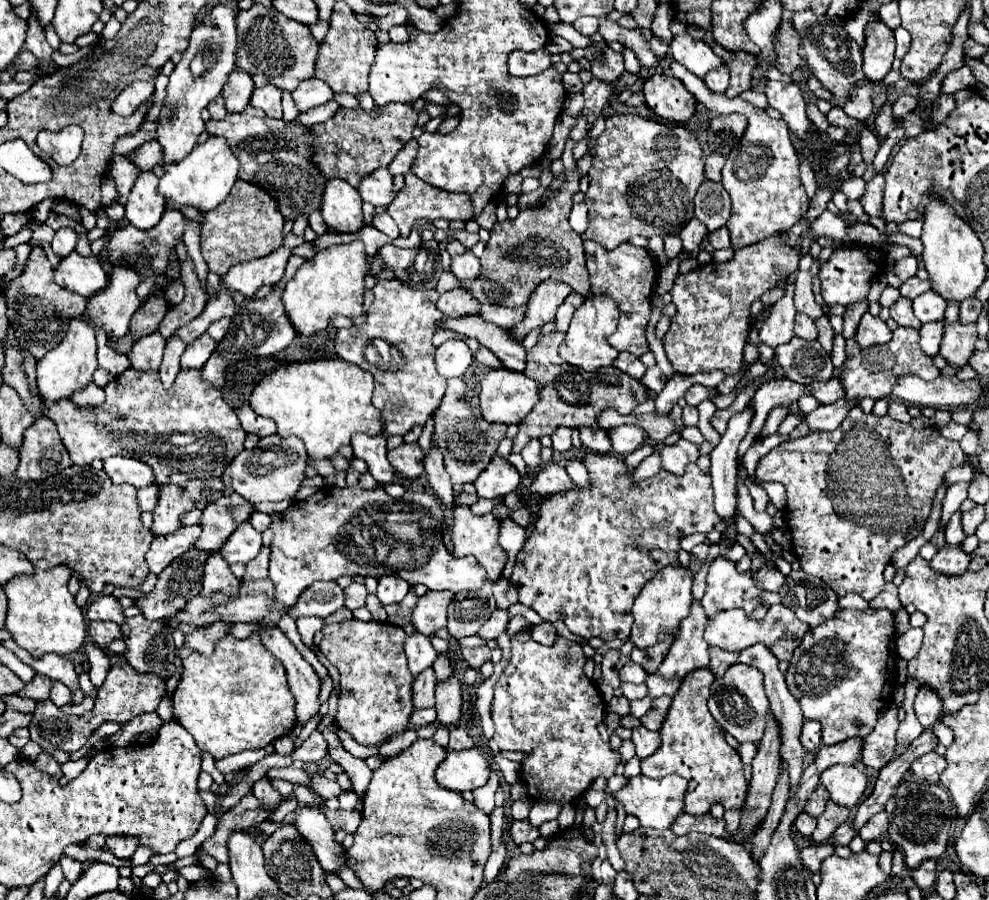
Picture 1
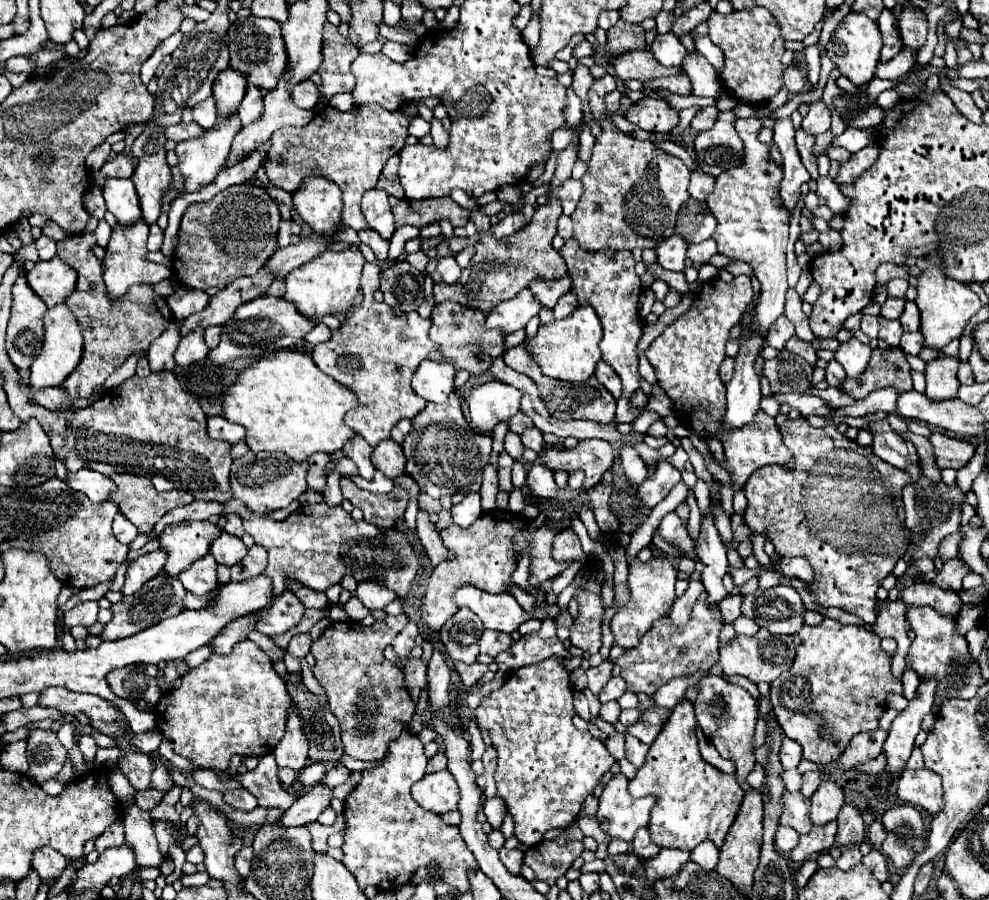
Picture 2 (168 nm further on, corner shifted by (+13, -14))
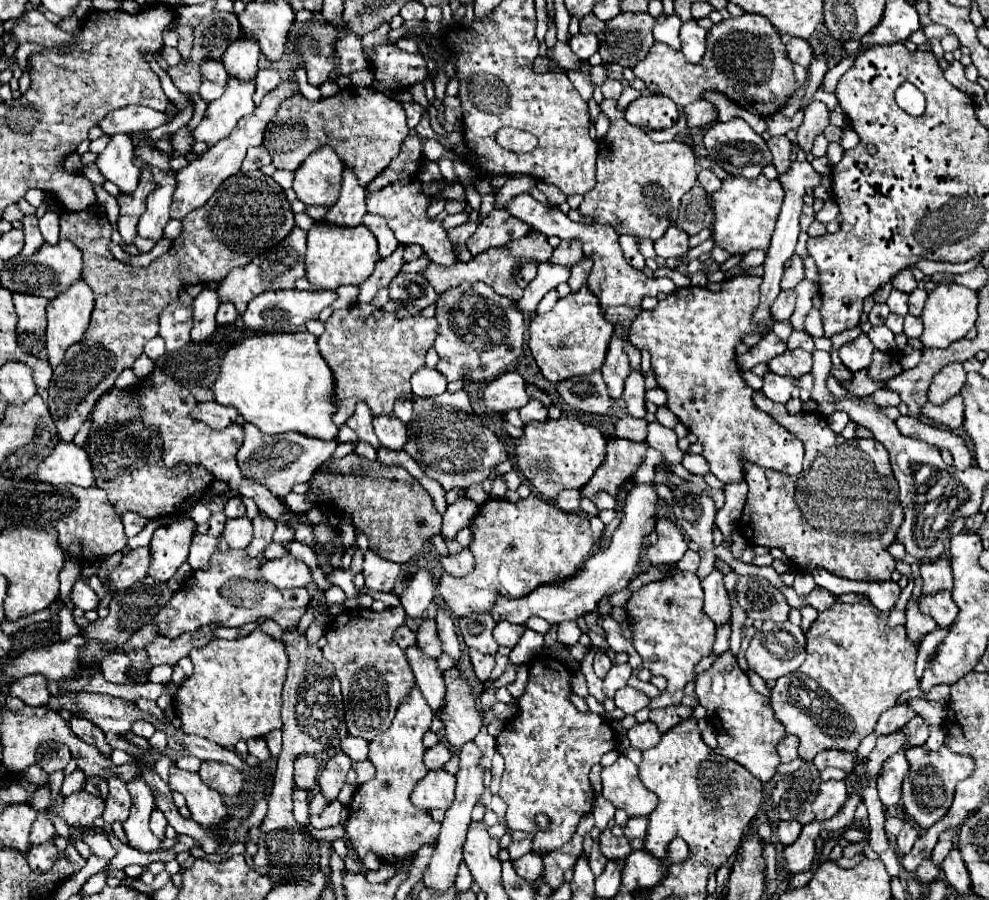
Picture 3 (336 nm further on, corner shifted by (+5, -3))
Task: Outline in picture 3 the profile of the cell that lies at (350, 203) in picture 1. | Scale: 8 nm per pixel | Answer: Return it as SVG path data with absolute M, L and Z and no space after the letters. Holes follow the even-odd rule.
M318 147L294 171L294 185L298 199L306 205L334 205L342 183L344 163L332 147Z

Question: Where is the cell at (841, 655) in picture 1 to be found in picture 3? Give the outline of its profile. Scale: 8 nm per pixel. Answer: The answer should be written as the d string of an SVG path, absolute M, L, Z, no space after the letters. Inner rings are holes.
M840 603L822 611L806 633L806 661L790 675L776 681L770 693L770 705L774 717L784 725L788 735L798 737L798 755L812 761L818 751L846 749L856 751L860 741L874 731L874 725L882 711L894 707L898 697L914 687L918 679L914 675L918 649L908 641L904 625L890 627L888 613L876 611L870 603Z

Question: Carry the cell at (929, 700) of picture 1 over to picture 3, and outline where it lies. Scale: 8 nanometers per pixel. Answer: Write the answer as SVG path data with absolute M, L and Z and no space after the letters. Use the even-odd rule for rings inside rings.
M910 597L908 605L906 605L906 631L908 631L908 639L912 641L912 645L920 643L920 637L934 631L938 625L920 611L918 607L918 597Z

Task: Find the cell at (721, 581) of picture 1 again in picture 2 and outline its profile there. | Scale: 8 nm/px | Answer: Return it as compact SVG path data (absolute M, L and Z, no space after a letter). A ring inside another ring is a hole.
M702 592L694 604L690 622L682 626L682 630L678 630L670 622L670 618L656 622L654 628L644 634L638 648L626 650L620 658L616 660L609 658L609 660L622 668L620 676L626 680L630 692L654 694L660 686L664 686L668 680L676 676L688 676L694 670L712 668L718 662L718 636L722 628L724 628L724 620L718 604L710 604L708 594Z

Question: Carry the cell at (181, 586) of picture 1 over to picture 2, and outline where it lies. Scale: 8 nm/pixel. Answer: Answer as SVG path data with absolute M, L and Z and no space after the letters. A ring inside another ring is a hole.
M160 572L156 578L146 582L136 594L124 596L118 604L112 604L112 620L104 626L104 632L100 634L102 640L118 640L118 638L128 638L140 630L146 630L146 626L154 626L154 622L160 622L162 618L170 618L178 614L184 606L184 596L186 590L180 584L178 576L170 576Z

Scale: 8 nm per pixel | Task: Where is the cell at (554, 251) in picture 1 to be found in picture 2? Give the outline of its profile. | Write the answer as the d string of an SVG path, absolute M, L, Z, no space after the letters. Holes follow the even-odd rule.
M580 130L574 132L574 138L570 142L568 148L556 152L558 158L556 158L556 172L554 172L554 178L552 178L552 192L548 194L550 202L544 204L544 206L538 206L534 216L532 216L532 222L528 226L524 226L522 230L518 230L516 234L508 236L508 238L494 238L490 234L490 222L488 222L488 214L484 214L480 210L478 204L474 204L474 200L470 196L466 196L466 192L462 190L452 190L452 198L466 210L470 210L470 220L474 222L474 226L478 228L478 234L480 234L480 240L478 244L474 246L476 252L468 264L468 268L462 270L462 276L456 284L450 284L446 286L444 282L440 284L434 284L434 300L436 302L444 302L444 300L452 300L452 302L458 302L462 306L468 306L472 310L482 310L484 314L490 314L500 302L504 300L510 300L514 298L520 290L528 288L530 282L534 280L560 280L568 274L568 268L566 268L566 262L560 254L560 250L556 250L552 246L552 238L556 236L556 226L558 226L558 218L562 216L562 204L560 204L560 198L556 196L558 188L570 180L572 176L572 168L574 168L574 162L578 160L578 144L580 144Z

